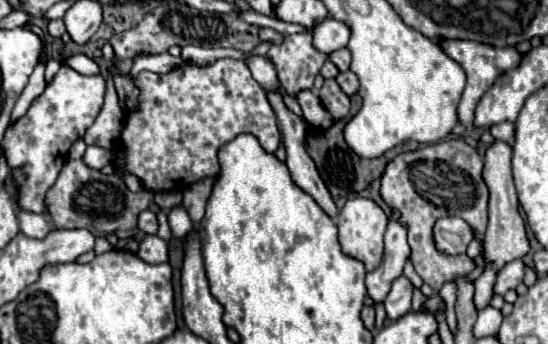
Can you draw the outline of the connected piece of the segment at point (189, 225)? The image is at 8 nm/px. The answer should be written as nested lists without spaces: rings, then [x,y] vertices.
[[[175,207],[169,211],[169,227],[173,237],[177,237],[179,241],[183,241],[191,231],[193,231],[193,221],[189,219],[187,211],[183,207]]]

